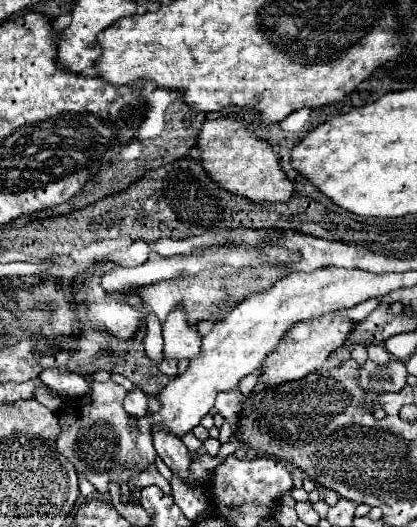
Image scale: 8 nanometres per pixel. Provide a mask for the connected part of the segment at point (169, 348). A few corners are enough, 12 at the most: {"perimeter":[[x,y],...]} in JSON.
{"perimeter":[[175,308],[163,324],[165,358],[193,360],[201,350],[197,328]]}

